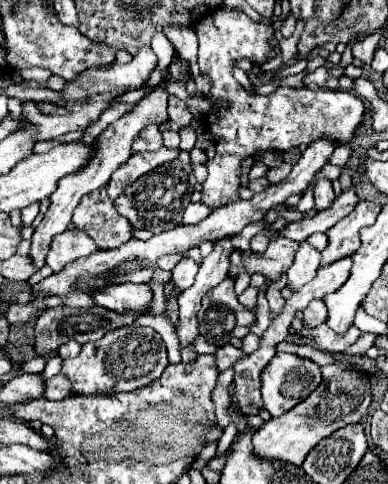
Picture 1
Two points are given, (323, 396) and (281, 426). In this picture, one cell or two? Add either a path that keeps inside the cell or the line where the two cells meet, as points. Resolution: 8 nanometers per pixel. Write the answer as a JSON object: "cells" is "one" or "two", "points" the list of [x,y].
{"cells":"one","points":[[319,412]]}

